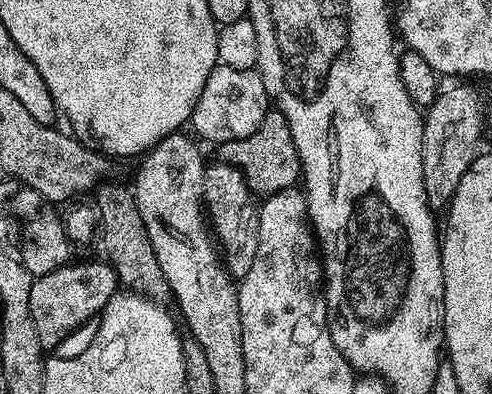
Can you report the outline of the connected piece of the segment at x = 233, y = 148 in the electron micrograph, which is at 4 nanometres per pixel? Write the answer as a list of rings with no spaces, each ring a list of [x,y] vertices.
[[[269,110],[266,118],[262,118],[262,126],[254,134],[221,144],[218,152],[219,159],[240,169],[241,174],[248,177],[248,185],[253,192],[264,198],[273,192],[281,192],[283,188],[293,187],[302,176],[298,150],[294,146],[294,138],[290,138],[290,126],[283,114],[275,110]]]

